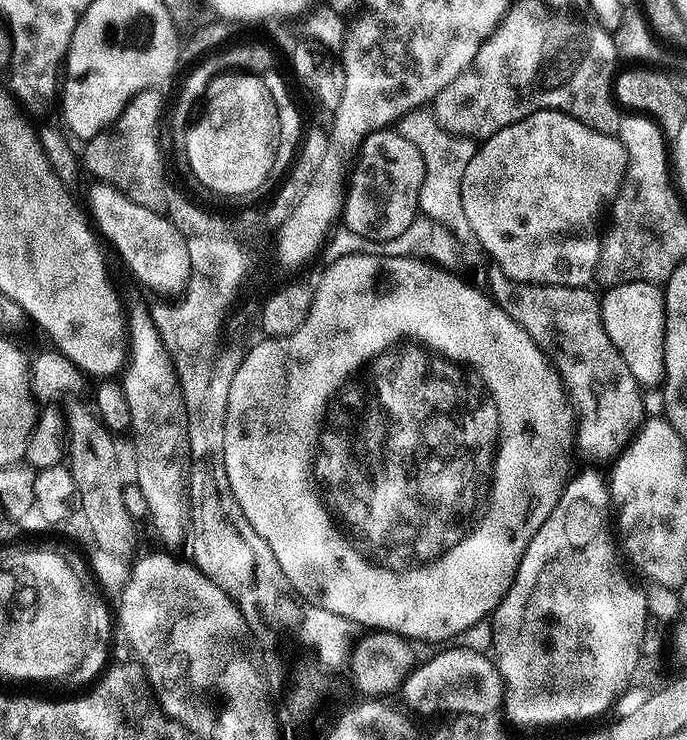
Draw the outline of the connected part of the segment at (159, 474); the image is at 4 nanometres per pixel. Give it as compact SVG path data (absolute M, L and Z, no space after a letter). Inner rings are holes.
M131 305L128 317L128 340L130 359L127 361L122 387L126 394L126 402L130 406L130 437L136 447L136 476L134 482L142 490L142 498L146 498L148 516L160 535L165 549L176 550L180 543L185 543L190 532L190 501L188 499L188 466L190 446L188 445L188 415L184 399L180 393L180 383L176 377L176 367L172 364L172 353L166 350L162 338L152 321L149 305Z

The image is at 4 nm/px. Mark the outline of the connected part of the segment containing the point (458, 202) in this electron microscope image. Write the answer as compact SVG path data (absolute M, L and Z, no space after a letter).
M428 110L407 112L398 121L398 131L402 138L406 138L406 142L414 142L414 146L418 146L418 154L422 154L424 181L420 191L420 212L432 220L441 222L461 219L464 216L462 174L466 174L466 166L470 166L470 158L474 158L477 141L450 134Z

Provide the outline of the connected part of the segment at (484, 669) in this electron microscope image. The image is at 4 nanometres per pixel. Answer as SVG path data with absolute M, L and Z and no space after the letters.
M464 646L444 650L426 662L421 661L404 680L400 694L403 694L409 708L422 716L448 712L447 715L450 716L466 713L485 718L503 707L504 683L495 661L487 653L474 651L471 646Z

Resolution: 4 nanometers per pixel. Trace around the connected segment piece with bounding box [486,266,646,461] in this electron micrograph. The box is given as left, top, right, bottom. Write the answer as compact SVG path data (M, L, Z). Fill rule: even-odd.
M498 266L489 270L486 288L497 306L506 310L506 314L534 338L564 379L578 417L575 447L596 460L611 461L618 457L644 423L646 412L640 397L641 384L630 374L630 366L626 366L622 354L618 354L618 346L614 346L610 334L606 334L600 313L601 297L595 296L588 286L571 288L515 280Z

